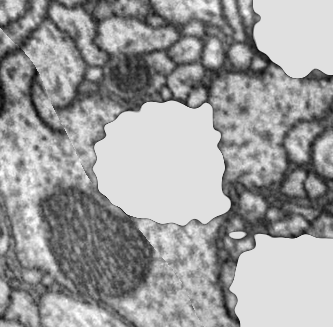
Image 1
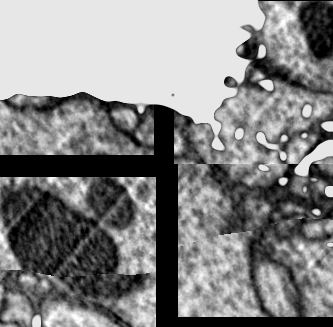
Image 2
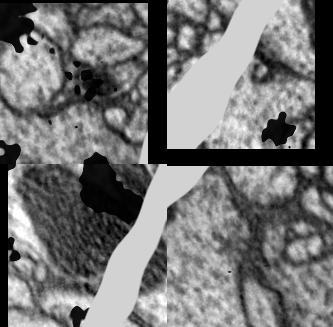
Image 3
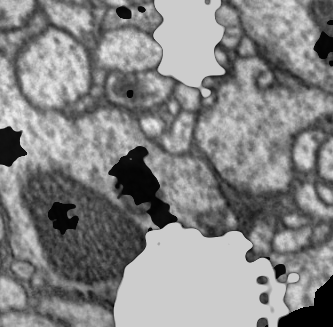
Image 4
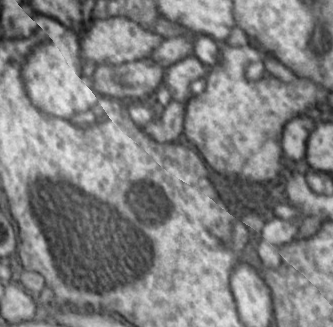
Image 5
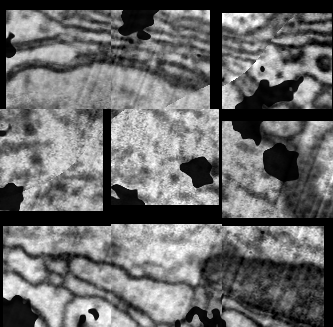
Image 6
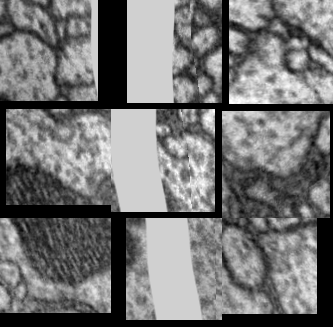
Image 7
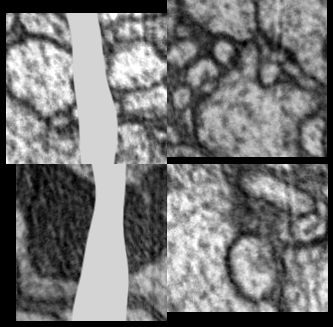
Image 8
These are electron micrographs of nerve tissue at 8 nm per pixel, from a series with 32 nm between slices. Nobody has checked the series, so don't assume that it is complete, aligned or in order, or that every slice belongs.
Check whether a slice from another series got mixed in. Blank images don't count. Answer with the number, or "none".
6

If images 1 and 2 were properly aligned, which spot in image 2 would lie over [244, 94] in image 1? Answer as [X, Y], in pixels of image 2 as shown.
[243, 106]

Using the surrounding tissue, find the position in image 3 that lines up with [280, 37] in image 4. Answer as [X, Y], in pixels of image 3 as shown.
[274, 30]

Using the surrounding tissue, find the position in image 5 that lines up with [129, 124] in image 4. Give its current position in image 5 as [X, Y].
[119, 114]

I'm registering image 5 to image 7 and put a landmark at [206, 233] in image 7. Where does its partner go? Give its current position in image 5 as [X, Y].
[185, 240]

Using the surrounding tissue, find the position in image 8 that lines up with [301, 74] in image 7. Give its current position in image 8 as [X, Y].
[270, 88]

